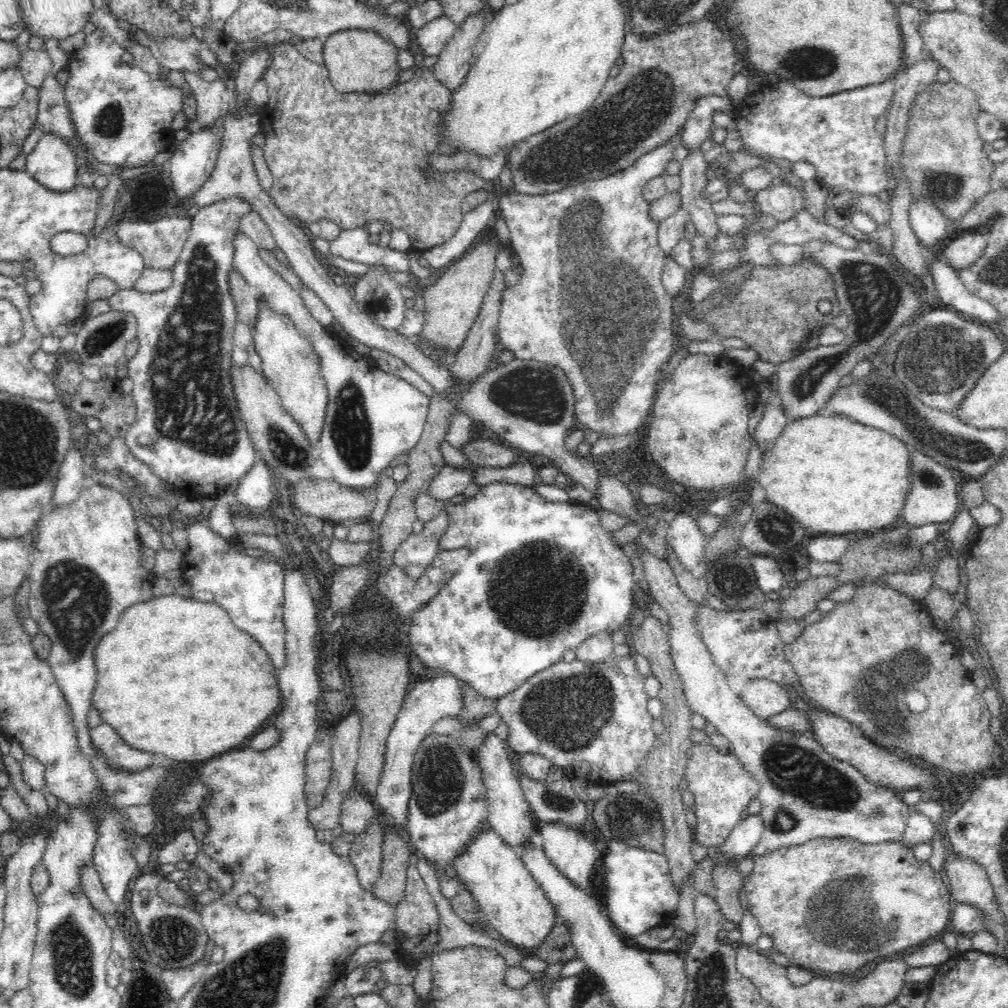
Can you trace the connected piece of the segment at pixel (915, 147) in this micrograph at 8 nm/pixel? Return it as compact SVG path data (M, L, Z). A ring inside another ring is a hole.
M955 80L928 84L912 104L907 133L903 135L903 150L890 164L884 165L886 197L896 196L896 190L906 184L911 205L930 198L951 223L958 222L992 190L990 174L996 164L982 151L985 142L976 124L980 111L976 93Z

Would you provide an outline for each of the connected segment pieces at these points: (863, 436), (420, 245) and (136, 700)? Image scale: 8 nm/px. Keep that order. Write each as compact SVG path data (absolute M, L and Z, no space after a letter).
M818 414L791 419L775 440L772 450L761 454L762 472L756 476L756 484L766 490L765 501L790 512L805 530L814 534L869 533L900 520L911 486L910 448L892 434L848 421L846 416Z
M287 40L276 43L271 47L271 60L263 74L263 79L266 81L269 92L268 102L263 106L260 115L261 133L265 136L265 144L262 147L263 156L272 171L272 186L269 188L270 197L274 199L274 203L278 205L278 209L286 217L290 217L294 222L298 222L298 225L305 229L310 223L322 218L328 218L342 228L360 228L365 226L366 222L374 223L374 220L382 220L384 224L388 224L392 228L394 226L396 228L402 228L411 238L412 251L417 250L418 252L423 252L431 246L446 242L456 232L464 214L461 207L464 197L476 189L487 186L485 180L473 168L463 168L449 172L440 172L438 170L436 180L424 176L424 170L430 166L430 162L428 162L430 154L444 154L444 156L451 157L457 151L456 144L448 138L447 133L448 114L452 112L452 102L450 102L452 91L440 85L435 80L434 73L426 66L418 65L411 80L404 83L397 83L396 86L391 90L386 90L385 93L375 95L355 93L347 95L333 88L326 65L307 59L296 49L294 41Z
M164 595L162 597L154 596L150 600L146 602L139 602L130 606L129 609L126 609L124 613L122 613L119 617L118 624L115 626L114 630L110 631L106 634L105 638L102 638L102 641L98 644L97 648L94 652L94 664L96 665L96 688L94 688L94 692L92 694L92 704L95 708L98 709L102 722L114 727L117 730L118 735L124 739L124 742L128 744L128 746L134 747L136 750L142 750L147 753L154 754L164 754L164 756L168 756L168 758L174 758L174 760L208 760L222 753L228 752L230 750L236 749L248 736L252 736L258 728L262 728L264 726L264 722L276 712L276 708L281 706L281 688L278 687L278 682L274 679L272 672L275 670L275 666L273 662L270 660L270 655L264 650L264 647L258 643L253 637L250 637L248 633L242 632L232 621L228 611L224 610L220 605L216 605L214 603L205 603L198 602L198 600L194 598L185 598L180 595Z

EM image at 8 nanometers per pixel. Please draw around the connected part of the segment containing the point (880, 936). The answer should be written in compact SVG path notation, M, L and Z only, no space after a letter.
M814 838L802 845L791 845L779 848L773 853L754 859L754 870L745 878L743 890L746 893L746 902L750 913L758 921L761 934L765 934L773 941L773 949L783 954L787 960L794 960L801 968L812 968L816 972L832 972L832 974L850 974L860 970L864 964L876 960L878 956L888 956L902 952L910 946L922 946L928 938L936 938L950 927L954 902L944 872L934 871L929 862L921 862L915 858L910 847L898 842L862 843L852 838Z

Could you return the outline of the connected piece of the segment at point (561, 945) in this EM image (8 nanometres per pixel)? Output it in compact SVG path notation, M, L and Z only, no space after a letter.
M557 924L533 954L548 964L572 960L576 956L576 951L572 946L571 936L570 927L567 924Z

